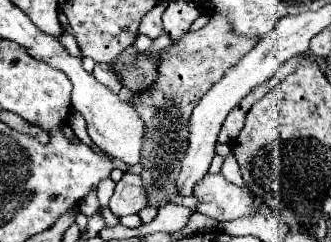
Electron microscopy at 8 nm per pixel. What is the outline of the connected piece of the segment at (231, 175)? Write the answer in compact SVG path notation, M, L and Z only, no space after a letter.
M225 157L225 161L223 161L223 169L221 169L221 175L229 181L229 183L235 183L237 187L241 187L241 189L245 189L245 191L249 191L249 187L247 187L247 183L243 181L243 177L241 177L241 173L239 173L239 165L237 165L237 161L235 161L235 157Z

